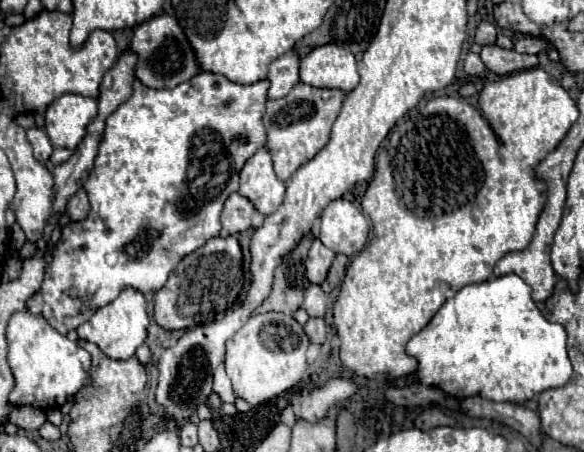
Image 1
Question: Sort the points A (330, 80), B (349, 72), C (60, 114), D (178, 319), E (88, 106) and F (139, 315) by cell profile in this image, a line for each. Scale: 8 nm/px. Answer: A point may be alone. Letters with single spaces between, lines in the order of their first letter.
A B
C E
D
F

